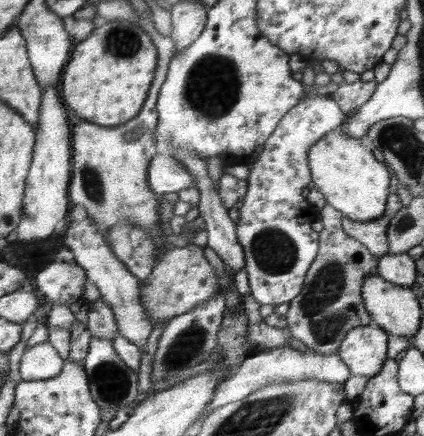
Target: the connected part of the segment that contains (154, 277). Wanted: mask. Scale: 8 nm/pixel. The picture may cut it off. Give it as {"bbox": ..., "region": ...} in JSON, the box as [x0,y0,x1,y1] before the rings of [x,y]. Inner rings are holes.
{"bbox":[140,243,222,325],"region":[[[192,243],[172,247],[169,253],[156,262],[149,278],[140,281],[142,302],[152,317],[153,325],[183,316],[185,312],[201,306],[205,300],[222,293],[215,270],[203,255],[203,250],[203,247]]]}

